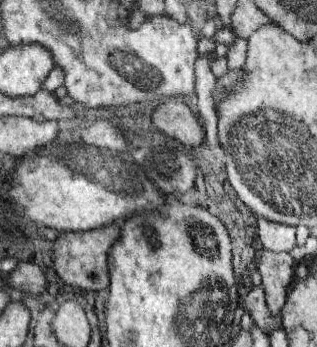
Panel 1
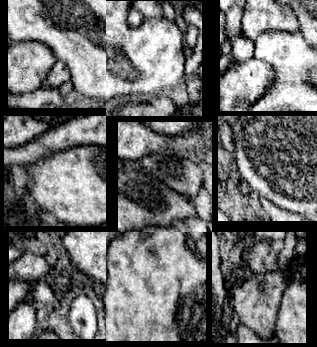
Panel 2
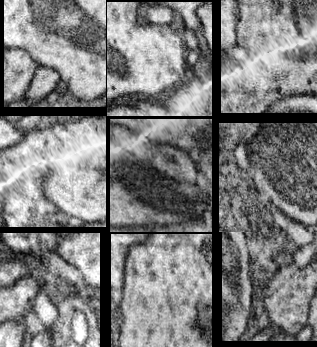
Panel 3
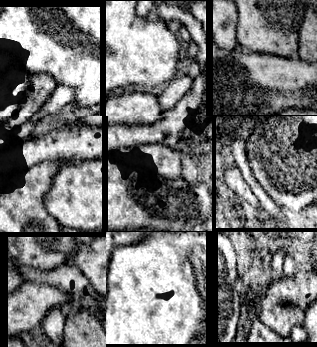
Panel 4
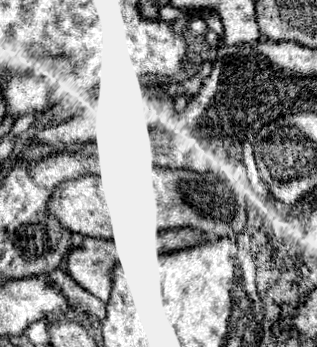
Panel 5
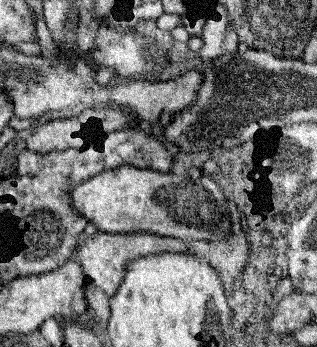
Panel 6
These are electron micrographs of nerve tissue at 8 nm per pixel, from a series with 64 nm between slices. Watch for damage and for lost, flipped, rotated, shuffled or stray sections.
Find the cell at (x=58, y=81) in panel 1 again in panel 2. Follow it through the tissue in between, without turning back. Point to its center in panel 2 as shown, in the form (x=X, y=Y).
(x=59, y=75)

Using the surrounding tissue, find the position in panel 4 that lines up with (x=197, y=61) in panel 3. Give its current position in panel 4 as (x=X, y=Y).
(x=197, y=56)

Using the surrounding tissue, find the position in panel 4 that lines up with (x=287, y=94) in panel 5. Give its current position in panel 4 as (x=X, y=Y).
(x=281, y=99)

